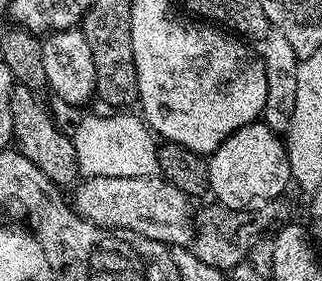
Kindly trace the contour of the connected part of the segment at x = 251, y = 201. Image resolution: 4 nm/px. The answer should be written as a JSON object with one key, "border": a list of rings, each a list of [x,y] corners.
{"border":[[[263,120],[251,121],[246,127],[234,131],[230,139],[223,143],[210,154],[208,161],[210,171],[210,193],[219,204],[228,209],[252,209],[261,203],[272,203],[284,193],[284,188],[290,185],[288,178],[291,178],[290,163],[288,162],[288,150],[281,134],[274,132]]]}

